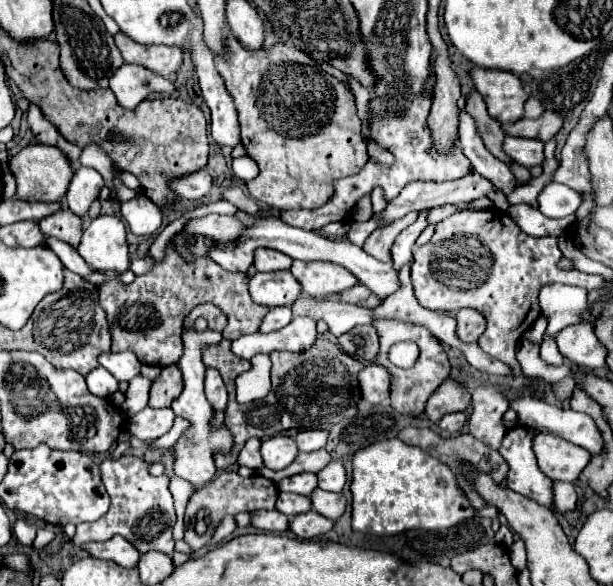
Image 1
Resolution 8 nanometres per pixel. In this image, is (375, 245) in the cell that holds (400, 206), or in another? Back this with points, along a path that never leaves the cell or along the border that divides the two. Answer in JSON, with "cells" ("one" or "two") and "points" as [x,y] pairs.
{"cells":"two","points":[[379,231],[383,225],[391,224],[392,222],[399,220],[400,218],[406,217],[410,212],[419,211]]}

